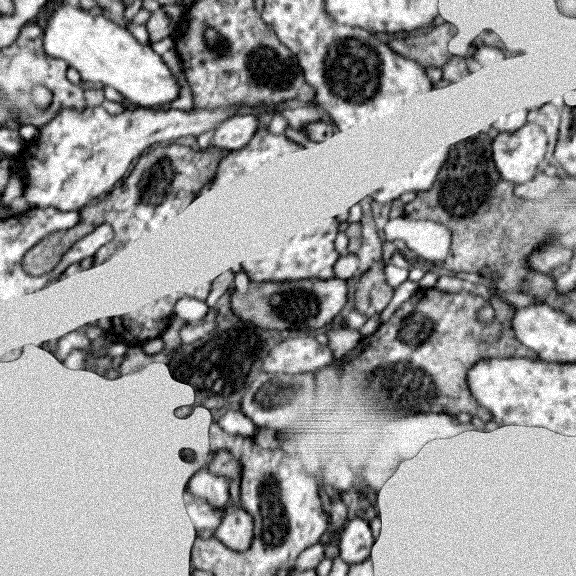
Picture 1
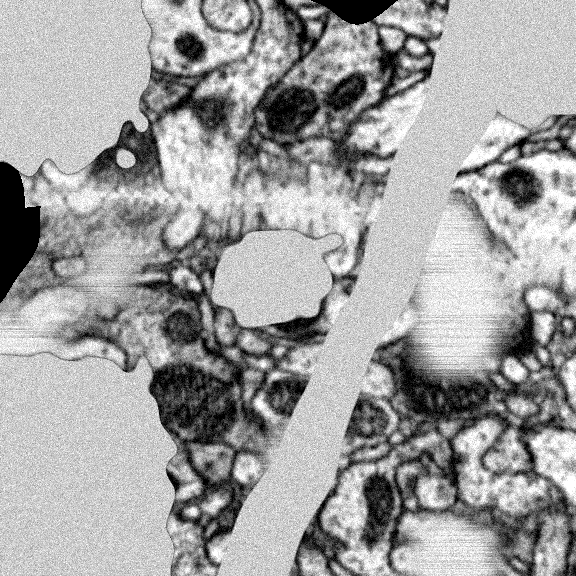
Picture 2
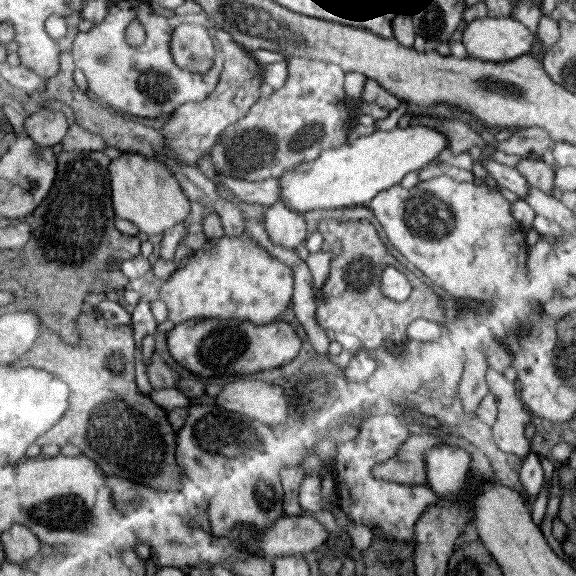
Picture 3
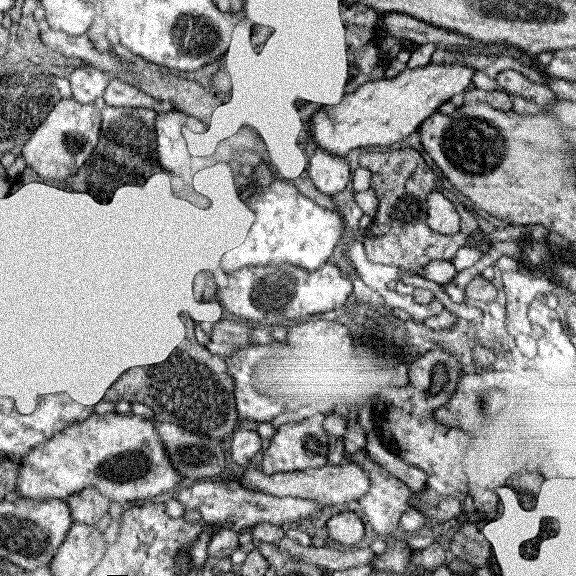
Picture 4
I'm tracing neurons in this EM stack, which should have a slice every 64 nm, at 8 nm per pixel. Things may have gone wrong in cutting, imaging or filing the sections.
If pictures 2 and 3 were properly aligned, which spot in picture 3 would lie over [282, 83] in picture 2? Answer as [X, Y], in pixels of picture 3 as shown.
[243, 125]

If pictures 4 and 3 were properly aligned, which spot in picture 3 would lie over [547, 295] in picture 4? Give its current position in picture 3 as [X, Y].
[509, 360]

